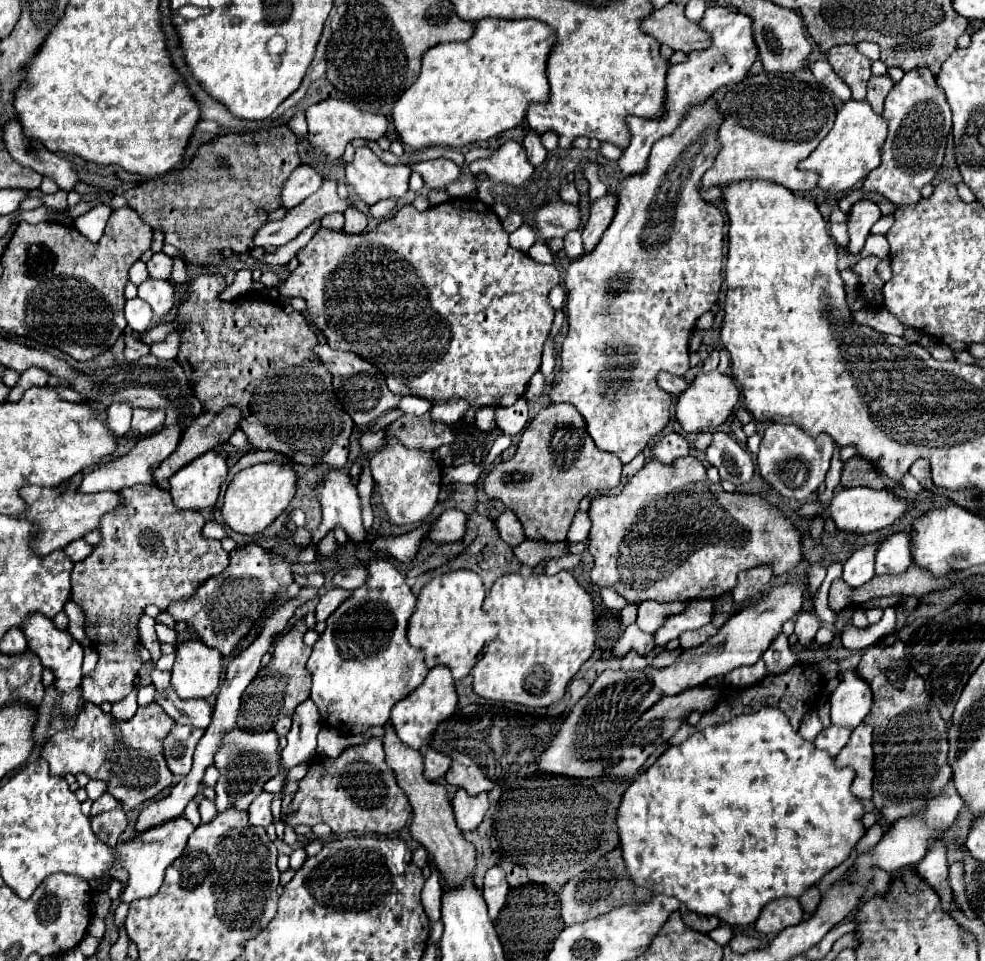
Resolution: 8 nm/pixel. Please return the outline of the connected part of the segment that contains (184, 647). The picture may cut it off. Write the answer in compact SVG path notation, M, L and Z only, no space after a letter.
M188 639L176 645L172 685L180 699L206 699L218 689L222 657L204 643Z

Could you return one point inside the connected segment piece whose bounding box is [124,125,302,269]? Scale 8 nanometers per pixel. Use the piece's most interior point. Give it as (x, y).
(218, 200)

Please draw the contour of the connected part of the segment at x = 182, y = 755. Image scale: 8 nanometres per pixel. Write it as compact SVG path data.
M176 725L164 739L164 757L174 775L186 775L192 767L192 753L204 729L192 725Z

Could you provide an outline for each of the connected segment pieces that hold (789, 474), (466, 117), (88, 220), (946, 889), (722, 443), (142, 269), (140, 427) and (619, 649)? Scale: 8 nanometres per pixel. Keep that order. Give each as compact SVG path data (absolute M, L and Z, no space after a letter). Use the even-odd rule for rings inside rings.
M774 425L766 427L758 451L758 471L762 479L776 489L782 497L806 501L824 483L830 469L834 441L830 435L810 437L796 425Z
M486 17L474 23L474 33L466 41L440 43L430 47L422 55L422 71L414 85L410 85L394 103L392 121L400 143L410 151L428 147L464 147L478 141L488 141L524 121L524 111L532 101L546 101L548 79L546 79L546 57L554 43L554 31L536 21L520 19L506 21Z
M98 205L94 209L90 209L88 213L80 215L74 219L74 227L84 235L88 237L92 243L96 243L100 237L102 237L102 231L106 227L106 221L110 217L112 209L108 205Z
M940 835L938 839L934 837L932 843L928 843L926 855L918 861L916 865L920 877L938 893L940 903L944 913L952 915L952 911L962 911L956 893L950 887L948 881L948 861L946 861L946 845L944 845L944 837Z
M724 431L714 433L714 439L704 453L706 453L706 461L718 467L720 477L724 481L732 481L740 485L750 481L750 477L754 475L754 463L750 453Z
M136 261L132 267L130 267L130 281L134 285L138 285L140 281L148 279L148 271L146 271L146 263L144 261Z
M134 409L132 415L132 433L146 437L156 433L158 429L162 429L164 425L164 411L148 411L148 409Z
M628 625L626 631L622 633L622 637L616 641L612 653L614 655L626 655L630 651L636 651L640 655L648 655L654 649L652 645L652 635L640 631L636 625Z

